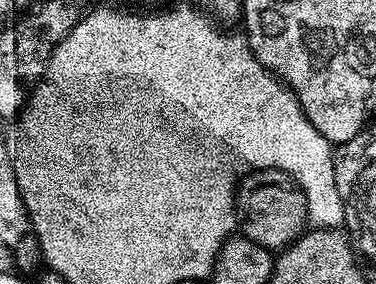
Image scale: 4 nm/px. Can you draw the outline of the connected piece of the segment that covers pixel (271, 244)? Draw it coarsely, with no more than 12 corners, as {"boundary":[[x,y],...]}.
{"boundary":[[250,170],[238,182],[240,234],[284,249],[309,223],[300,183]]}

